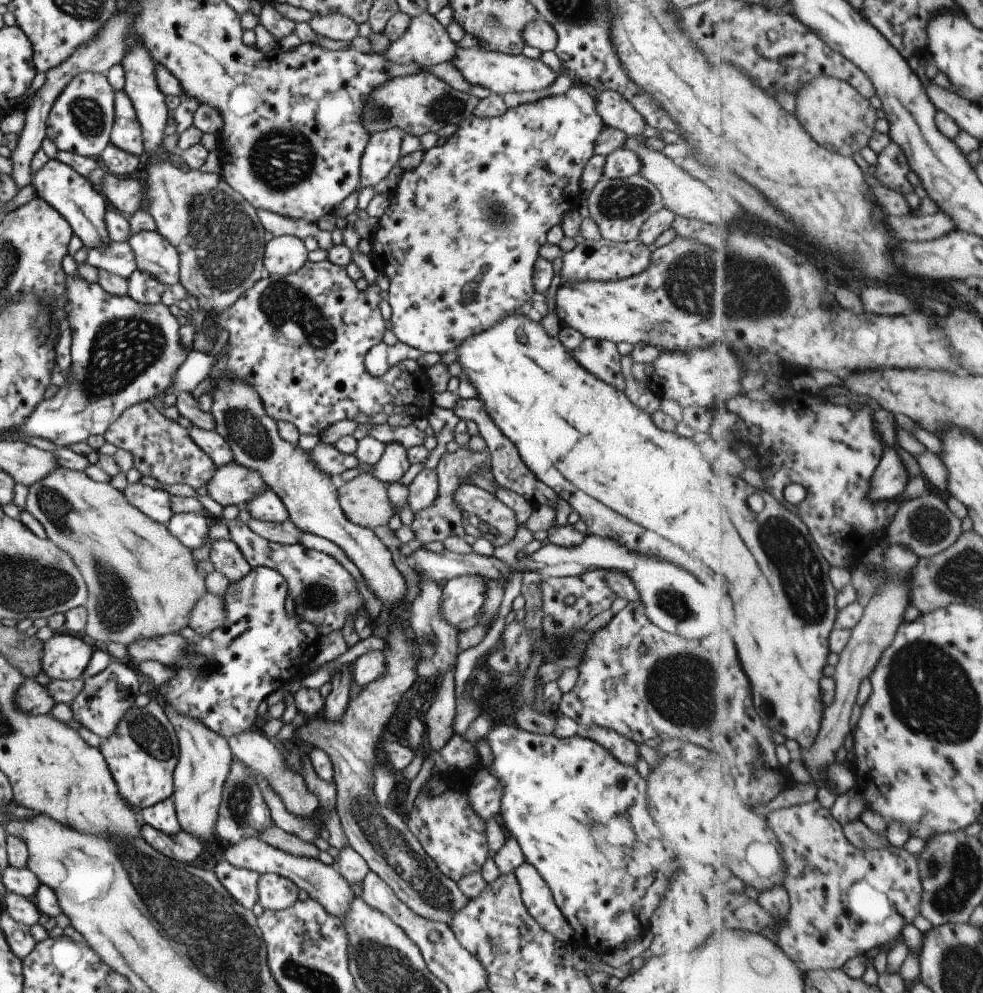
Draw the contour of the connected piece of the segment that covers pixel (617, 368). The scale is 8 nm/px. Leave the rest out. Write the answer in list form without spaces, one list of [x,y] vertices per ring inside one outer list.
[[[584,338],[582,344],[576,350],[572,350],[571,355],[586,372],[614,386],[616,390],[624,391],[626,388],[620,364],[622,356],[613,342]]]

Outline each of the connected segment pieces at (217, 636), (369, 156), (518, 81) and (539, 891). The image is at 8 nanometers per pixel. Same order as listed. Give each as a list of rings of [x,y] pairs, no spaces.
[[[252,567],[252,572],[244,576],[240,582],[229,583],[223,596],[226,604],[224,622],[218,628],[214,628],[210,634],[188,640],[184,654],[172,666],[176,670],[176,676],[164,685],[166,700],[170,702],[170,706],[174,706],[180,714],[186,714],[202,722],[206,728],[214,730],[225,739],[230,739],[232,736],[252,729],[262,700],[266,700],[279,688],[282,689],[292,678],[300,679],[307,673],[306,663],[311,663],[315,657],[320,636],[310,622],[302,620],[296,614],[290,616],[287,613],[284,604],[287,598],[286,580],[274,568]]]
[[[388,128],[371,135],[362,154],[360,188],[376,186],[384,180],[400,160],[400,144],[405,133],[400,128]]]
[[[457,45],[452,64],[472,86],[487,88],[490,93],[501,96],[507,92],[542,92],[542,90],[550,88],[557,77],[556,71],[540,59],[531,59],[522,53],[512,55],[494,52],[494,50],[484,50],[482,46],[465,49]]]
[[[525,862],[514,871],[514,876],[522,892],[522,902],[536,924],[564,943],[573,941],[569,922],[556,906],[550,888],[536,868]]]

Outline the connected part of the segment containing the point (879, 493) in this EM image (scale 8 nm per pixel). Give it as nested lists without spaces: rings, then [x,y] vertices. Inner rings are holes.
[[[892,446],[884,455],[882,464],[876,469],[876,476],[870,484],[870,500],[874,504],[899,498],[908,488],[910,472],[904,464],[904,456],[900,456],[898,448]]]

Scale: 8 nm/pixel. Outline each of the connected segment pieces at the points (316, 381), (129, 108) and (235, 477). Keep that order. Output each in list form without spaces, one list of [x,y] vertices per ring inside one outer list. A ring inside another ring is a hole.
[[[328,259],[322,262],[308,260],[298,272],[286,276],[269,275],[268,278],[258,280],[228,310],[199,319],[206,330],[220,326],[230,334],[228,352],[218,358],[208,378],[214,381],[232,376],[250,384],[258,392],[266,414],[276,421],[294,424],[299,434],[318,436],[328,426],[340,420],[354,420],[358,414],[375,416],[382,412],[411,415],[413,418],[426,417],[434,407],[434,392],[430,388],[427,370],[416,360],[398,362],[380,378],[368,374],[364,368],[366,354],[382,342],[387,330],[379,307],[383,300],[380,291],[378,284],[358,290],[356,282],[348,276],[346,267]]]
[[[124,90],[115,91],[115,121],[111,143],[120,150],[139,157],[143,153],[142,126],[138,122],[132,101]]]
[[[230,462],[219,466],[206,484],[207,494],[221,506],[241,506],[264,490],[271,488],[262,480],[260,472]]]

